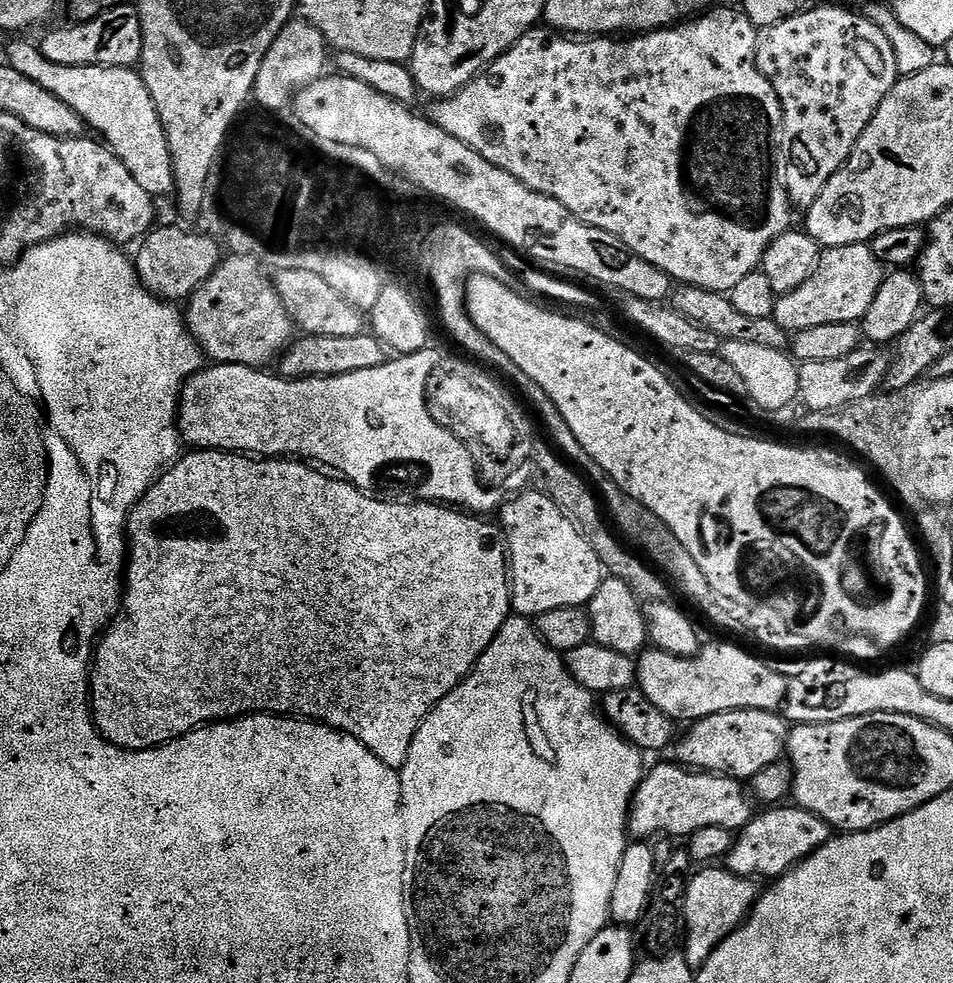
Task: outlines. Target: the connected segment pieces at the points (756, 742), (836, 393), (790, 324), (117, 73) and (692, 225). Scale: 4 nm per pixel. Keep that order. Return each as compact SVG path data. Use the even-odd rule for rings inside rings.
M739 708L710 714L705 720L695 721L689 728L692 729L679 737L674 748L675 759L683 767L748 782L759 772L767 773L772 764L785 755L790 724L780 712Z
M860 346L844 358L801 363L798 368L799 403L804 403L808 412L829 412L877 395L888 378L890 356L884 352L887 351L880 346Z
M871 245L823 249L814 274L802 286L777 299L772 317L790 334L824 324L859 323L874 302L874 294L880 289L885 275L884 266L874 256Z
M24 38L9 40L12 41L6 46L5 63L78 113L85 125L91 131L96 130L105 145L123 162L142 190L161 198L175 189L169 144L139 71L114 66L64 67L46 59L35 43L30 44Z
M739 7L714 8L689 19L687 22L680 22L675 26L657 28L643 34L633 35L631 37L633 40L620 40L624 38L569 38L564 34L553 34L551 31L548 31L549 33L540 32L541 30L527 32L512 47L507 48L487 70L481 72L479 76L475 76L466 87L457 90L453 96L437 99L433 103L436 105L432 108L430 119L433 124L436 124L442 130L446 130L446 134L458 138L458 142L462 142L466 146L470 146L470 150L482 154L482 158L486 158L486 162L494 162L494 166L506 170L506 174L514 174L514 178L518 178L518 182L530 186L530 190L534 190L538 194L546 194L558 202L562 202L562 206L566 206L566 210L570 210L570 214L574 214L582 222L586 222L598 230L606 230L606 234L614 234L614 238L618 238L626 247L634 250L634 254L638 254L638 258L646 258L646 262L658 266L658 270L662 270L673 281L680 280L676 282L690 288L701 288L702 290L725 294L731 293L732 288L738 286L738 282L742 282L742 278L746 278L746 274L755 272L760 268L760 259L766 254L770 242L774 242L774 238L778 238L793 227L792 212L794 213L794 205L791 198L788 197L784 185L774 175L774 156L772 160L771 154L768 153L768 139L771 138L772 131L775 128L777 131L783 125L784 119L782 118L782 106L778 102L778 94L774 90L774 86L762 75L756 65L756 33L758 29Z

